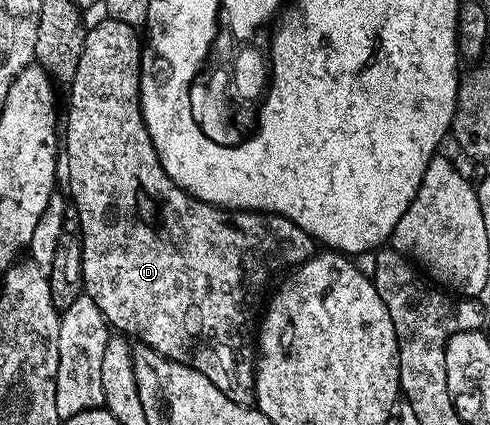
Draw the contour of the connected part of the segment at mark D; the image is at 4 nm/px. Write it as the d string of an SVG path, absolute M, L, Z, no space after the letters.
M108 17L102 20L102 23L97 23L94 27L92 24L86 30L83 53L79 53L79 69L75 69L73 82L67 87L69 112L66 115L64 112L63 115L63 159L64 162L65 159L69 162L70 192L68 191L68 194L71 196L72 206L77 208L77 216L81 222L81 282L84 294L89 295L91 301L95 301L95 305L99 305L110 328L117 330L118 327L121 330L118 332L134 340L137 338L138 344L150 347L152 351L157 351L171 361L193 367L199 373L203 373L203 377L210 379L231 401L252 404L255 399L255 324L258 322L263 300L270 290L269 282L272 281L273 275L300 267L312 255L318 254L319 244L287 217L269 215L266 211L226 211L223 207L216 207L207 201L199 201L195 196L188 195L183 188L175 185L175 181L171 181L171 177L167 177L155 153L155 145L147 133L141 112L142 36L137 36L140 35L138 28L123 21L115 21Z

